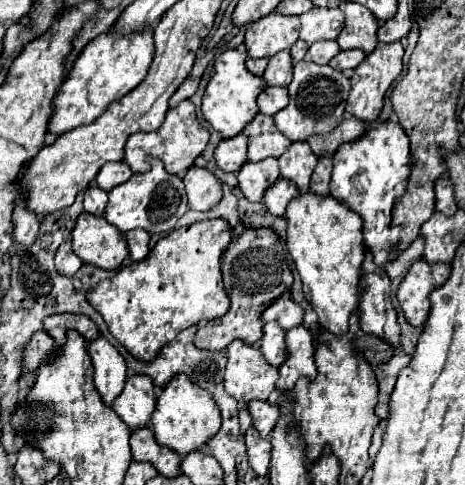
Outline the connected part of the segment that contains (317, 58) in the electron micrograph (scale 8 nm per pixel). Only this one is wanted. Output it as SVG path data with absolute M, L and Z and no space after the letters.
M326 40L326 42L316 42L316 44L312 44L310 50L308 50L308 56L310 56L312 62L324 66L324 64L328 64L338 52L340 52L338 42Z

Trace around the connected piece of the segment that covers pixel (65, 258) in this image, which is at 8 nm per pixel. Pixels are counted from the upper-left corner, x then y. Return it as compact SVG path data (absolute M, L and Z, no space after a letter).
M70 240L62 242L60 248L58 248L58 252L56 252L56 268L58 268L58 272L64 274L64 276L70 276L70 274L74 274L80 266L82 266L82 260L72 252Z

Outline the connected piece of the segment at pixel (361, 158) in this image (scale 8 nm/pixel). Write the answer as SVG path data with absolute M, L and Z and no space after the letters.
M384 122L378 128L362 134L356 142L342 144L334 154L334 172L330 182L330 194L344 202L352 212L364 220L364 244L372 252L376 266L386 266L398 258L396 246L400 244L400 230L392 228L392 208L406 192L408 174L412 168L410 142L400 124Z

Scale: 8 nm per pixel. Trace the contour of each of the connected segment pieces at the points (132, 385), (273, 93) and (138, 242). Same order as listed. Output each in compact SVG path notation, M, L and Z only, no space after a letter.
M130 376L122 394L114 400L114 412L126 422L130 434L142 426L150 426L150 418L156 406L154 384L148 376Z
M266 88L260 96L258 96L258 108L262 114L274 116L278 114L278 110L284 110L288 104L288 90L286 88Z
M130 230L126 234L132 260L144 260L150 254L150 234L146 230Z

